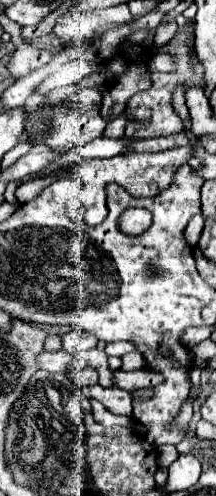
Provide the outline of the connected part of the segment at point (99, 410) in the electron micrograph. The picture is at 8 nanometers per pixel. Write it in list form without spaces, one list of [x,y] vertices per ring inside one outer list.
[[[91,398],[91,406],[93,406],[93,416],[95,416],[95,420],[97,420],[99,424],[103,424],[103,426],[109,426],[109,424],[125,424],[123,418],[113,416],[111,412],[107,412],[107,408],[105,408],[99,400],[93,400],[93,398]]]

